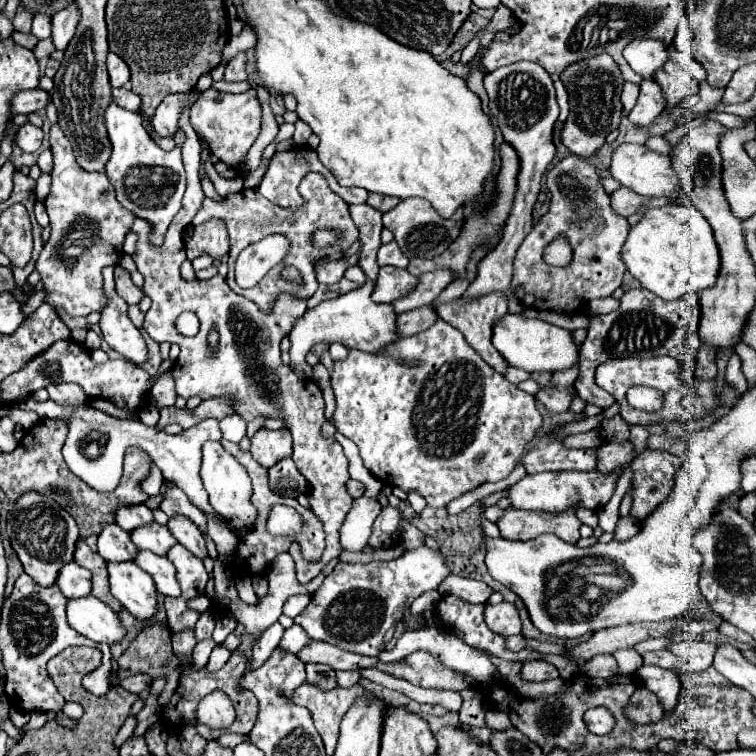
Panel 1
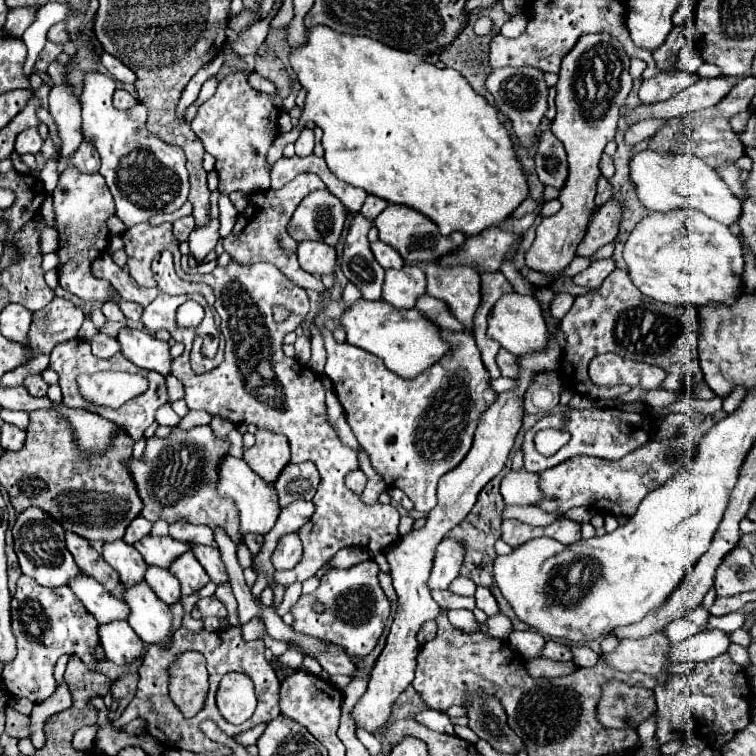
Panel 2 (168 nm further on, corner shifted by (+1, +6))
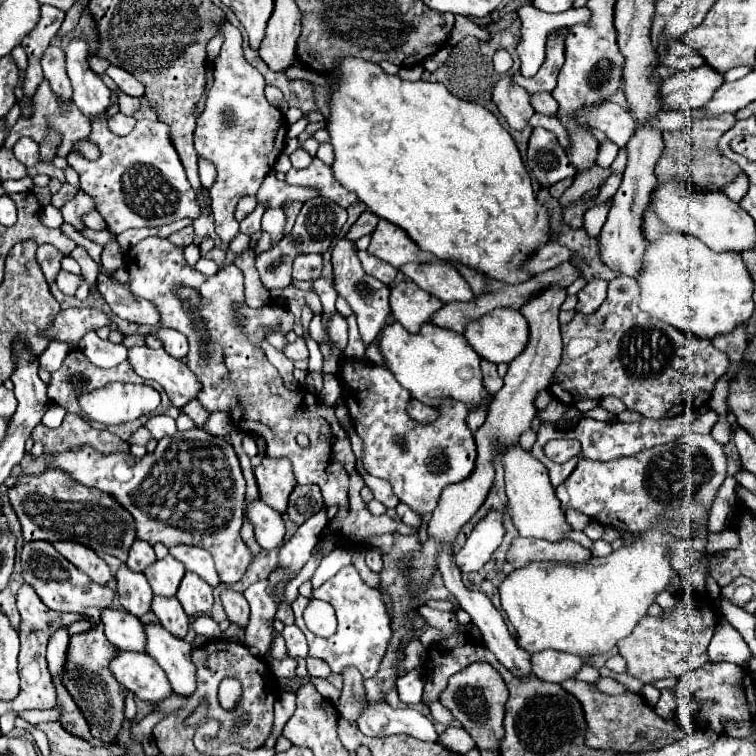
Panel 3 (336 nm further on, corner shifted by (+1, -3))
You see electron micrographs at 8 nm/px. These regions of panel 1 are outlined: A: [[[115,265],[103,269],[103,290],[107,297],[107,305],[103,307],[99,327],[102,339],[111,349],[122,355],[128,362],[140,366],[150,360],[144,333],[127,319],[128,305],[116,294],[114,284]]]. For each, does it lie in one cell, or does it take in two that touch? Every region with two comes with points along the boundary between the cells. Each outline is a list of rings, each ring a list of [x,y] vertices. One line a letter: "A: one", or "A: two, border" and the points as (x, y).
A: one

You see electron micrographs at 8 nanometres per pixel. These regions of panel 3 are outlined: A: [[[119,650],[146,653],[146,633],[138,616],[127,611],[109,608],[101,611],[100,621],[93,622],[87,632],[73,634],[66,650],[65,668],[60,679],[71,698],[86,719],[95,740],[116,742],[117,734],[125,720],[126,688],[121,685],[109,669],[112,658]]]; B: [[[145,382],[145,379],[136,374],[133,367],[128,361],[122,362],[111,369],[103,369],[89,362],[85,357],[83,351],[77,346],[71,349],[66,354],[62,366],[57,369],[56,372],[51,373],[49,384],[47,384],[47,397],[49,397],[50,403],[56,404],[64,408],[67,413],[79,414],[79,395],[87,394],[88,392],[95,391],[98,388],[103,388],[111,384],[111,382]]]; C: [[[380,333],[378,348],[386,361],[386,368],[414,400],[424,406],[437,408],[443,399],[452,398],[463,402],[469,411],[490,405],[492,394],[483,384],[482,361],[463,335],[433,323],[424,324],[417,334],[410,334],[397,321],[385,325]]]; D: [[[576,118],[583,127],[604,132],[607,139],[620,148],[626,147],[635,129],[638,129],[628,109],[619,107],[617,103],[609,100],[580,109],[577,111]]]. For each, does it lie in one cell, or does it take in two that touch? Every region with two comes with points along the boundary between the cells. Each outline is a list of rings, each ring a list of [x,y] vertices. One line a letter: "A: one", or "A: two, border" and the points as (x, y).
A: two, border (101, 620), (104, 635), (119, 649)
B: one
C: one
D: one

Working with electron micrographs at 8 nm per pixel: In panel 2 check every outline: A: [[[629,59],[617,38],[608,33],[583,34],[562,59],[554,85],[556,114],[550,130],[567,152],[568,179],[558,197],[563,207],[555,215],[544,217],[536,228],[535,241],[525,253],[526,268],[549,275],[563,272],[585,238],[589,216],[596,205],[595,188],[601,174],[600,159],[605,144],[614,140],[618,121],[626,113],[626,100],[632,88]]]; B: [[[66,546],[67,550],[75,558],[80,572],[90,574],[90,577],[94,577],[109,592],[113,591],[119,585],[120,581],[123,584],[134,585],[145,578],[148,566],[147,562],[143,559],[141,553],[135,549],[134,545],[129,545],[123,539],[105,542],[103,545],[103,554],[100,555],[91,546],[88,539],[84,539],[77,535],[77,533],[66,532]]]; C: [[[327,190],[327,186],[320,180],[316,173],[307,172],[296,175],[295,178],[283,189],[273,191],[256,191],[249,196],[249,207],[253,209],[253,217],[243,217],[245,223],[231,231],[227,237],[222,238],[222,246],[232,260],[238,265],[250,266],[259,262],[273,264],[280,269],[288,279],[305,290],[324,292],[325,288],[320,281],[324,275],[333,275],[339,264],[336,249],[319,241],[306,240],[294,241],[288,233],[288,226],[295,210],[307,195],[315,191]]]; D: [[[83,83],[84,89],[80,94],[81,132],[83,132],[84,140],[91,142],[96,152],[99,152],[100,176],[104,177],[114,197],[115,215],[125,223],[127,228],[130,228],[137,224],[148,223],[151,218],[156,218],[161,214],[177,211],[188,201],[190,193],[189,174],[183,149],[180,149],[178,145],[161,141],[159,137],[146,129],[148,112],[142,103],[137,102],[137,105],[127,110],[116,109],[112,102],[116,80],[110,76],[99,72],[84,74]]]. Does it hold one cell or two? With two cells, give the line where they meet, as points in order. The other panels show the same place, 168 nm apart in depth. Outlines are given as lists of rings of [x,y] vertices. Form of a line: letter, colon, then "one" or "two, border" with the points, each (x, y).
A: one
B: two, border (102, 555), (118, 574), (120, 580)
C: two, border (298, 242), (295, 248), (298, 264), (318, 278)
D: one

